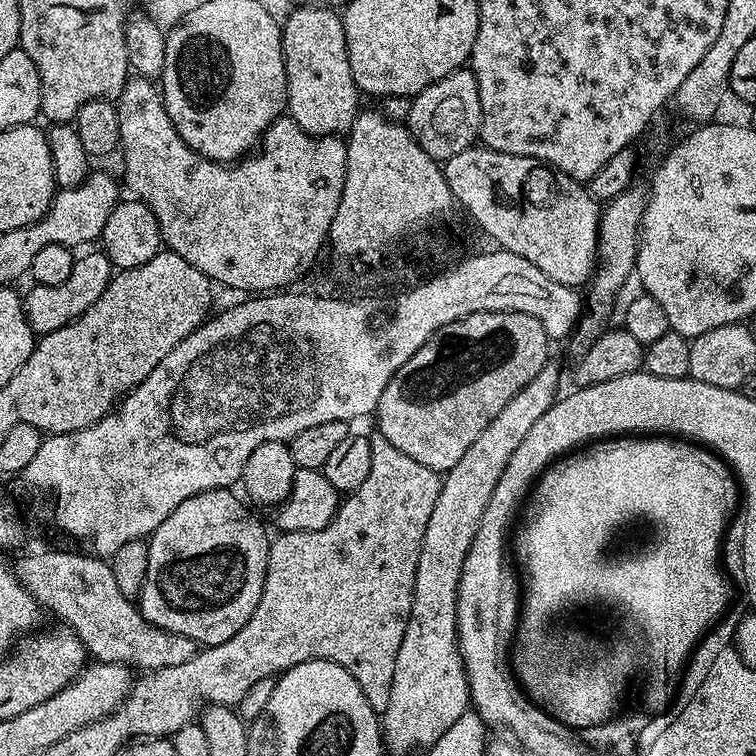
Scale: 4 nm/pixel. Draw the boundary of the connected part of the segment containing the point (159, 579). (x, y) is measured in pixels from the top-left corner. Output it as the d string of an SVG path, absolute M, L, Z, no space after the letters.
M215 488L194 498L186 498L182 506L173 510L153 530L148 540L150 562L146 566L146 578L140 583L140 615L155 628L182 634L200 646L221 644L226 638L234 638L234 634L250 622L250 614L254 614L258 598L262 598L270 536L264 533L259 518L251 512L253 509L244 508L245 501L234 493Z

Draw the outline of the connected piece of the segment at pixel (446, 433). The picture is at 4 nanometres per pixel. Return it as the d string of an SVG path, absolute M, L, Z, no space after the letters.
M475 312L466 318L458 318L450 322L450 326L442 326L442 330L432 335L422 346L422 350L418 350L418 354L414 354L414 358L410 358L410 362L406 362L406 366L402 366L402 370L398 370L394 378L390 378L386 390L382 390L382 398L374 413L374 421L376 420L377 426L380 427L377 428L379 435L384 436L386 442L390 442L390 446L402 450L402 454L414 458L414 462L422 462L422 466L441 474L449 472L451 468L458 466L458 458L462 458L462 454L470 450L474 438L478 438L478 434L482 434L482 430L486 430L486 426L490 426L494 418L498 418L506 402L510 402L510 398L514 398L514 394L518 394L518 390L522 390L522 386L526 386L526 382L530 382L530 378L534 378L534 374L538 374L538 370L542 370L542 366L549 363L548 344L550 345L550 338L542 322L538 322L538 318L530 314L521 312Z

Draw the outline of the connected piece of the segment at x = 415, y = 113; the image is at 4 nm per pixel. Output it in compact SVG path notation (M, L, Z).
M471 67L457 68L446 74L438 82L426 86L416 96L411 97L412 105L406 121L408 132L430 154L430 158L443 162L454 158L454 154L462 154L462 150L473 147L480 135L480 119L482 119L482 102L478 98L478 82Z

